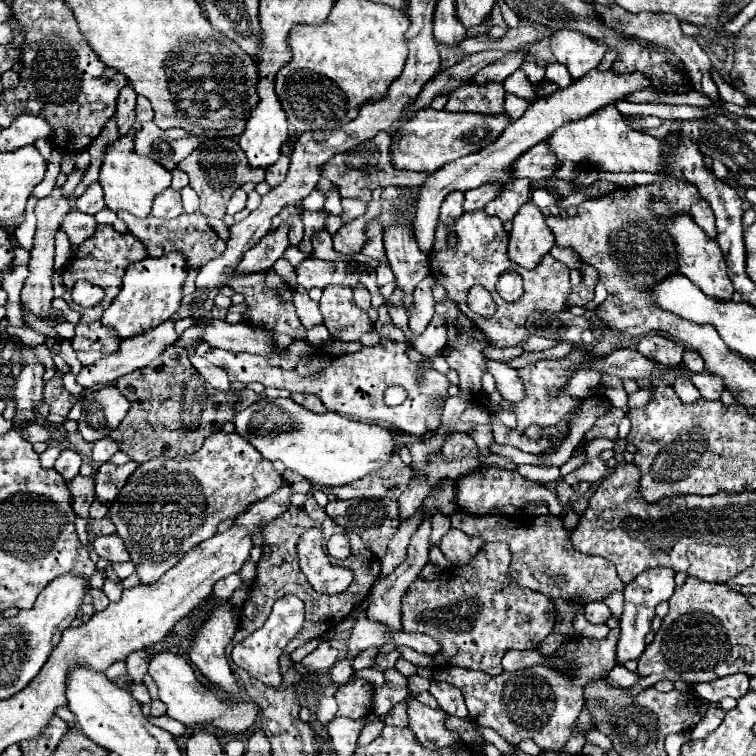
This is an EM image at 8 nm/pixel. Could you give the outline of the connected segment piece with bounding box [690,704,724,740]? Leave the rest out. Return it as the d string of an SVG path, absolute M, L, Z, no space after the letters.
M710 704L710 708L708 708L710 712L704 716L704 720L690 732L690 738L692 740L702 740L702 738L706 738L710 732L714 732L718 726L720 726L720 722L724 720L724 710L718 706L718 704Z

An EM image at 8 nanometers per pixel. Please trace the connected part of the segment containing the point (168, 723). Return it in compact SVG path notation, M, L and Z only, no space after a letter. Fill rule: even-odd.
M150 714L147 718L152 724L168 731L173 737L182 736L186 732L186 727L182 723L170 718L168 715L154 717Z

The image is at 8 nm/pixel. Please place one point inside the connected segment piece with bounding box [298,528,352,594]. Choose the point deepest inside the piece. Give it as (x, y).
(327, 579)

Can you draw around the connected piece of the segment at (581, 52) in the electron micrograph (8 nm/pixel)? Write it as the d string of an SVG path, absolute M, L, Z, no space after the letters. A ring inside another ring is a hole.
M558 30L550 36L550 50L556 60L568 68L570 76L578 80L600 64L608 48L582 32Z

